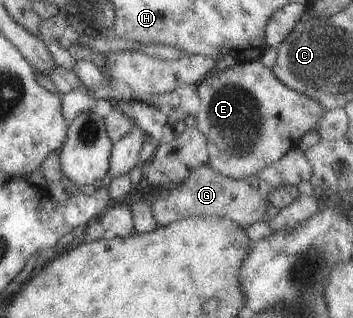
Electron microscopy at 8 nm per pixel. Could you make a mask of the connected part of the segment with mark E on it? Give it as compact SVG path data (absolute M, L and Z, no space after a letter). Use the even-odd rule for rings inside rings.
M256 59L235 61L222 71L210 72L196 85L199 98L194 128L206 139L210 170L226 178L248 178L265 166L280 160L300 138L316 130L324 108L303 94L284 86Z

